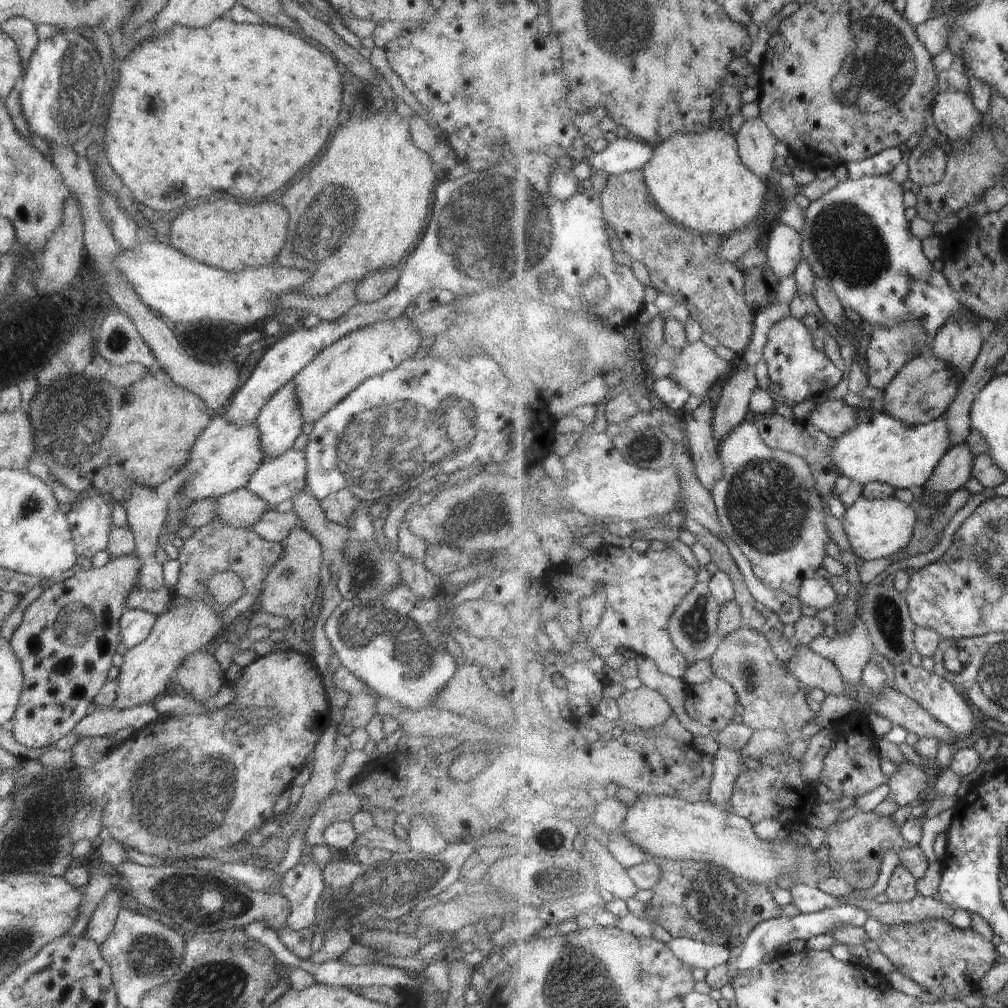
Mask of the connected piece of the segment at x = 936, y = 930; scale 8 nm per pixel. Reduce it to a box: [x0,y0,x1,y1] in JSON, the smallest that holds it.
[878,918,1001,1001]

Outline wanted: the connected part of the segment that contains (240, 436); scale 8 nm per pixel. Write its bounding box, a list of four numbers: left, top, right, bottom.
[177,415,266,500]

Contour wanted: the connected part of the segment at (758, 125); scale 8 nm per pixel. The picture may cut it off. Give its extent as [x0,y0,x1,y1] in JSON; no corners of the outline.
[737,117,779,178]

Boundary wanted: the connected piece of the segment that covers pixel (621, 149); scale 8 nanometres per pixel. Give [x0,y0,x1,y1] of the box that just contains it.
[587,136,658,176]

